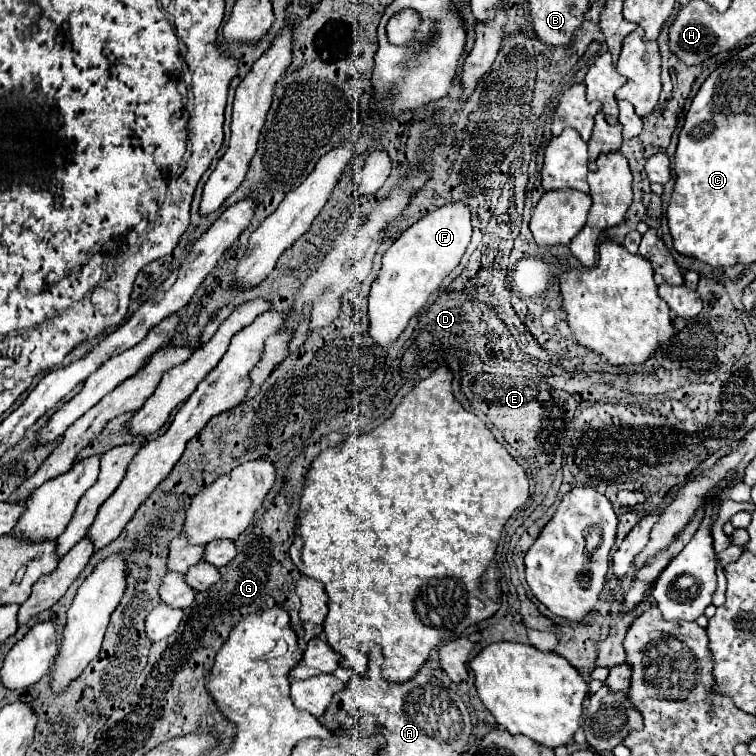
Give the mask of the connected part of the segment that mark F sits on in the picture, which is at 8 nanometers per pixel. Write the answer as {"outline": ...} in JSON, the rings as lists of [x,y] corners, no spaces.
{"outline":[[[456,202],[420,218],[386,250],[382,268],[368,296],[368,334],[378,346],[390,348],[396,342],[396,338],[406,330],[410,318],[426,306],[430,294],[436,292],[444,278],[460,264],[460,258],[470,244],[470,236],[470,210],[464,202]]]}

